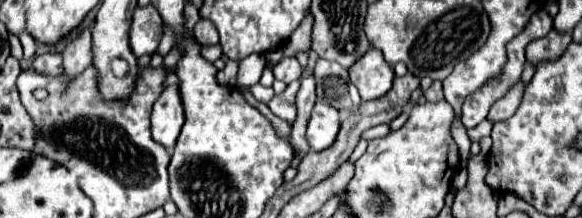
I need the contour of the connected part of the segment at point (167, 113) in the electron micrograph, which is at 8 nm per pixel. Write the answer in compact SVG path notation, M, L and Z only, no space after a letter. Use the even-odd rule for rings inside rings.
M170 85L156 99L152 109L152 137L160 141L166 149L174 149L174 143L184 125L184 107L180 99L180 87Z

